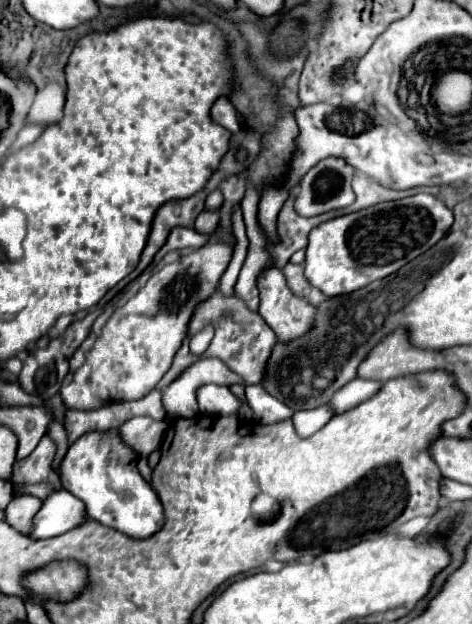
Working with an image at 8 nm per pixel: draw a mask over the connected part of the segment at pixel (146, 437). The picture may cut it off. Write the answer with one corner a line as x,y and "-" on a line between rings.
133,418
121,426
127,442
139,452
139,456
147,456
161,446
163,432
167,430
167,422
157,422
153,418

